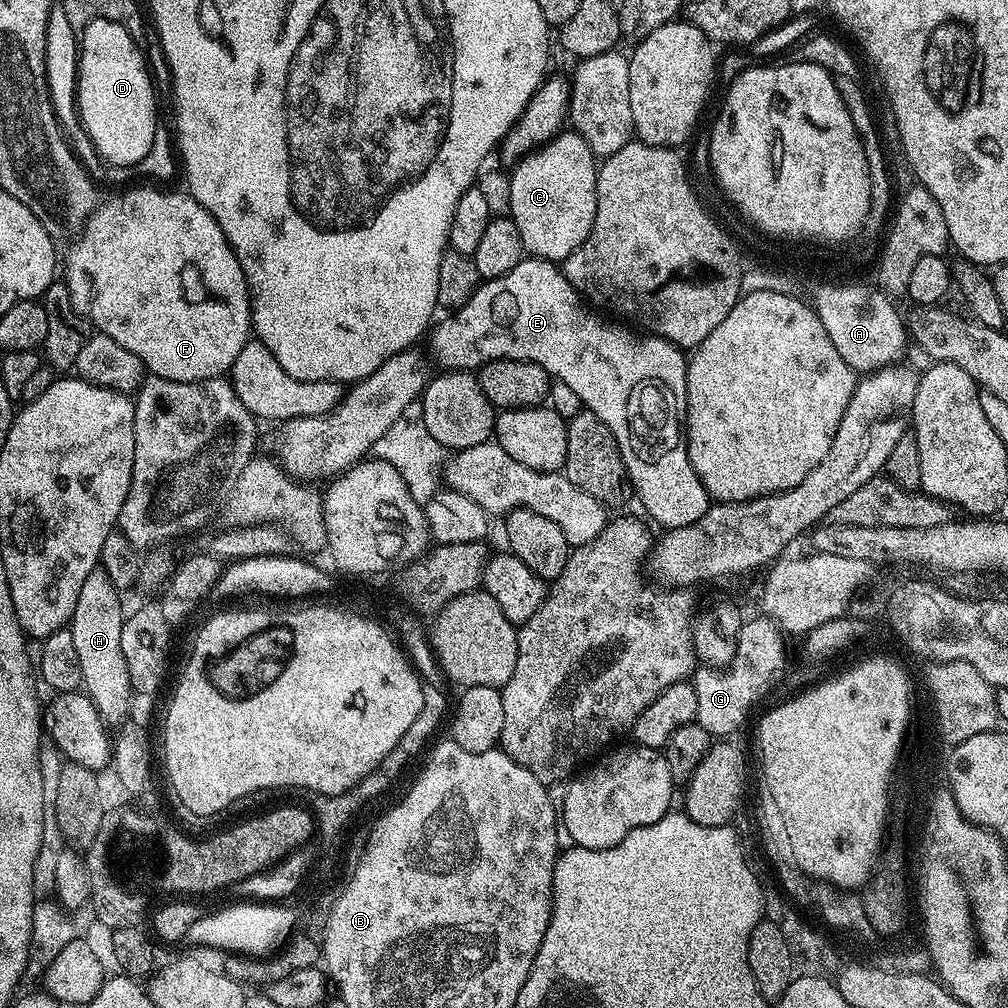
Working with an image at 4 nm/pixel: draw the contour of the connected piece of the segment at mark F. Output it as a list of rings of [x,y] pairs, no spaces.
[[[132,188],[129,192],[106,201],[105,204],[103,201],[92,213],[87,228],[72,246],[72,257],[68,260],[68,269],[65,272],[63,269],[62,276],[70,290],[70,298],[77,312],[99,335],[114,338],[118,346],[136,355],[151,375],[161,376],[170,382],[201,384],[203,380],[219,380],[225,374],[231,373],[234,358],[238,358],[242,346],[246,346],[252,332],[252,294],[248,279],[244,276],[242,266],[236,257],[236,251],[230,246],[222,226],[218,226],[216,219],[193,196],[189,196],[187,191],[159,192],[156,188]]]

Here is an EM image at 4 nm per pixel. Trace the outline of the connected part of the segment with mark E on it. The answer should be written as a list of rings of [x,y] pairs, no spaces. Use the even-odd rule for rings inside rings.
[[[525,258],[514,266],[514,270],[510,270],[510,274],[483,281],[470,302],[455,309],[449,320],[442,321],[440,325],[437,323],[431,329],[430,337],[437,358],[448,370],[479,370],[491,360],[521,360],[534,362],[542,366],[542,370],[546,370],[553,380],[566,382],[566,386],[578,394],[581,405],[587,411],[598,414],[598,418],[610,426],[628,471],[628,483],[634,489],[635,499],[637,496],[641,506],[648,511],[647,519],[661,524],[664,530],[690,526],[706,514],[710,497],[688,453],[688,360],[685,353],[678,345],[660,336],[641,334],[631,327],[611,324],[595,314],[600,315],[589,307],[576,287],[565,278],[559,263]]]

